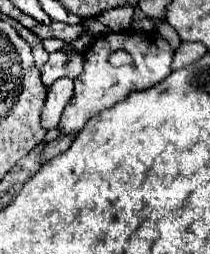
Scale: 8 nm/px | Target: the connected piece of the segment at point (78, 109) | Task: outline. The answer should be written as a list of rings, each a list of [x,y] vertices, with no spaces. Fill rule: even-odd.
[[[119,32],[119,34],[105,34],[93,40],[93,44],[85,50],[85,72],[75,80],[75,94],[67,102],[59,128],[61,134],[67,132],[79,132],[85,122],[95,116],[99,110],[105,110],[107,106],[119,102],[119,98],[125,98],[131,90],[147,90],[161,80],[165,80],[173,70],[173,48],[169,46],[167,40],[159,38],[157,32],[149,34],[137,34],[137,32]],[[111,50],[127,50],[133,56],[133,64],[115,68],[107,62],[107,56]]]

